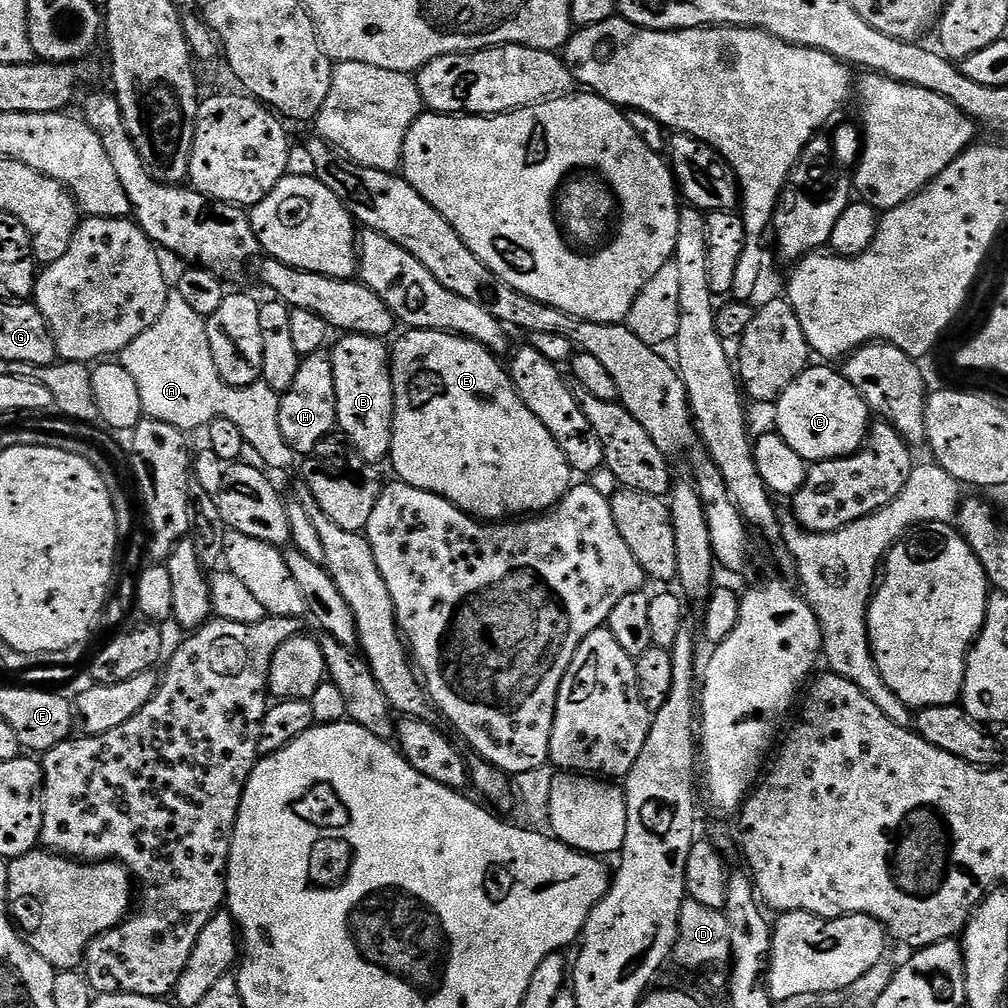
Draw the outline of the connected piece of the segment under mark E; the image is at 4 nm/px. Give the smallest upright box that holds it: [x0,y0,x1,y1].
[390,330,574,522]

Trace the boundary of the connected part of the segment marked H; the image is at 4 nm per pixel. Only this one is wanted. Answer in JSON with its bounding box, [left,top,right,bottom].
[278,351,336,454]

